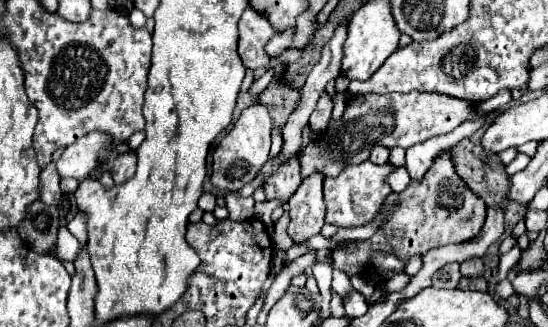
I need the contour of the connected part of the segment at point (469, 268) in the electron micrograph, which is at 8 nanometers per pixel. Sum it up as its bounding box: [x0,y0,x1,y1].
[460,260,484,278]

